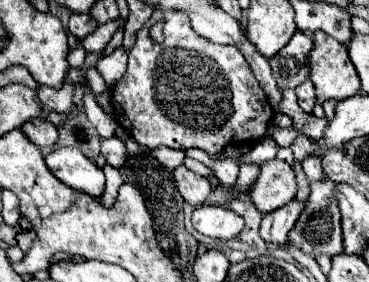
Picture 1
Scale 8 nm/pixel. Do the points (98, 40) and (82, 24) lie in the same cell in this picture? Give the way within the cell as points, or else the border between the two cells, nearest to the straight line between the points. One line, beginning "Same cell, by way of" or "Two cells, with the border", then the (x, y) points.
Two cells, with the border (80, 40), (90, 35), (90, 33), (94, 33), (94, 31), (96, 31), (96, 29), (98, 28), (99, 24)

